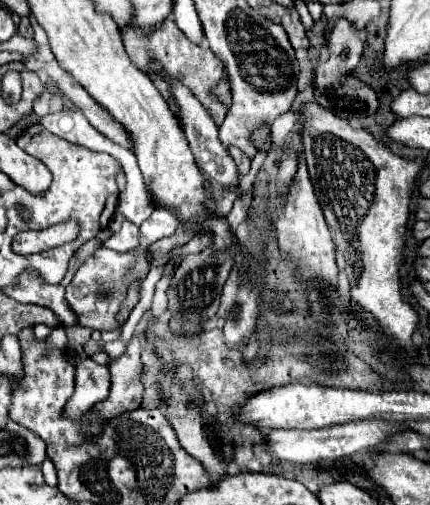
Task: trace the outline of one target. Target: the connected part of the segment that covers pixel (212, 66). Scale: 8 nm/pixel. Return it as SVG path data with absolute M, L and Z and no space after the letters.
M167 19L165 23L161 23L157 29L153 29L149 33L149 29L139 29L139 27L131 27L131 29L125 29L123 33L123 45L127 49L127 55L129 59L141 69L147 73L149 69L149 59L157 59L163 69L167 71L167 75L171 75L173 79L185 83L185 87L189 87L193 91L193 95L211 111L213 115L213 121L217 125L223 123L225 115L227 115L227 107L221 105L213 95L211 95L211 87L217 85L217 81L221 79L223 75L223 63L213 55L213 51L209 49L209 45L195 45L191 43L183 31L171 21Z

